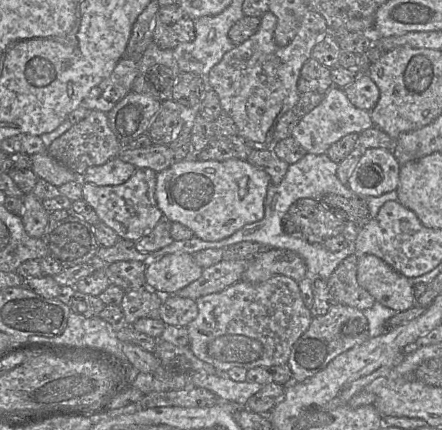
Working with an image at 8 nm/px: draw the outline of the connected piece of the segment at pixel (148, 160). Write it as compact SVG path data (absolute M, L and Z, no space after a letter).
M153 144L146 148L124 148L118 157L136 168L149 168L155 172L161 172L175 163L174 154L168 145Z

